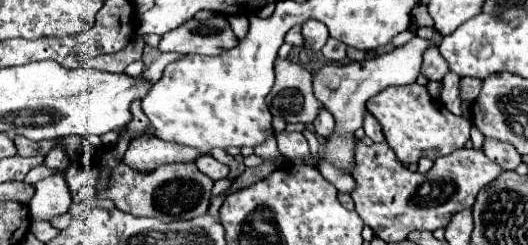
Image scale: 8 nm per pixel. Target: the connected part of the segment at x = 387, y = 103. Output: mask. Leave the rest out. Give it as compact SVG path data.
M418 83L402 85L402 87L386 87L376 97L372 97L366 109L378 119L382 125L384 137L388 145L394 149L396 157L402 163L418 163L418 159L438 159L456 149L462 149L470 141L470 123L464 117L450 113L444 105L432 99L426 87Z

